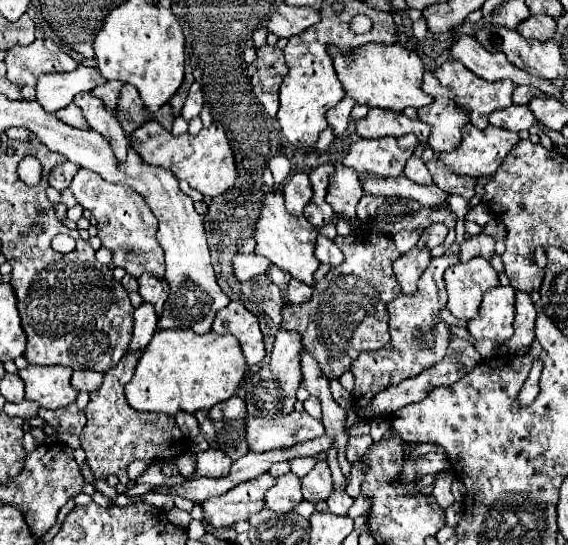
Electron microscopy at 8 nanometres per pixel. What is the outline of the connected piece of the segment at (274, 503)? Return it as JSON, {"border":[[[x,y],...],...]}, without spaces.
{"border":[[[294,473],[278,477],[276,485],[266,491],[266,507],[274,513],[292,513],[300,501],[300,479]]]}

